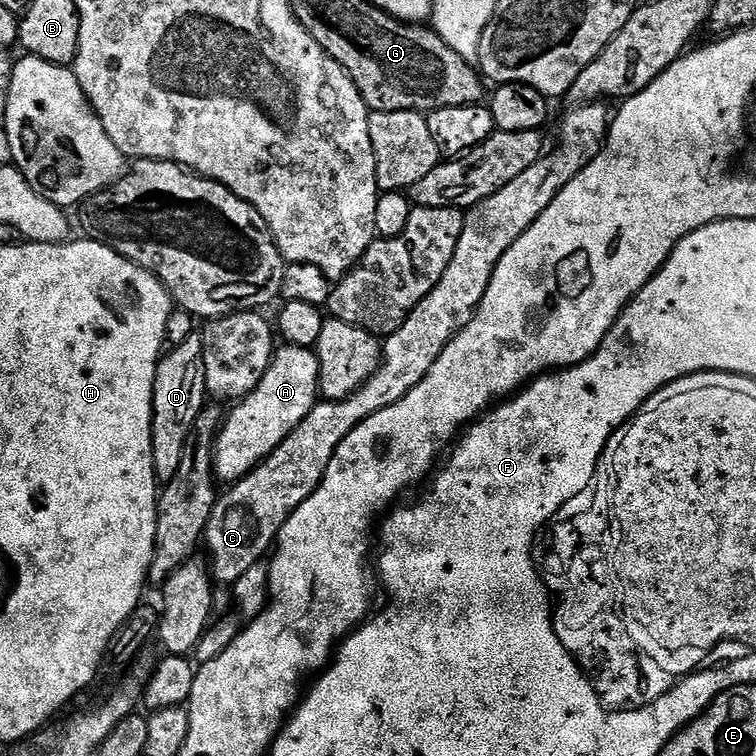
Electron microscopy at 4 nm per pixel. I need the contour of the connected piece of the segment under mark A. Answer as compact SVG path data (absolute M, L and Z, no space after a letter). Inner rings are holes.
M284 344L277 347L272 354L272 361L258 386L249 396L244 397L235 405L232 413L227 413L226 419L221 423L220 430L216 434L216 446L212 450L212 471L215 479L222 482L235 482L243 480L256 465L260 464L268 455L306 418L306 414L318 403L320 390L320 363L315 351L311 348Z

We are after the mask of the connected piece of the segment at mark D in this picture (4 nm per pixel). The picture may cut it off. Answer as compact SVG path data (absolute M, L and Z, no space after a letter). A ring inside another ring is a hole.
M194 334L178 346L173 352L165 351L160 363L156 366L154 382L154 398L152 399L152 457L157 481L167 482L178 474L178 465L182 463L182 450L186 446L186 438L198 418L198 414L206 407L206 389L204 387L204 337Z

